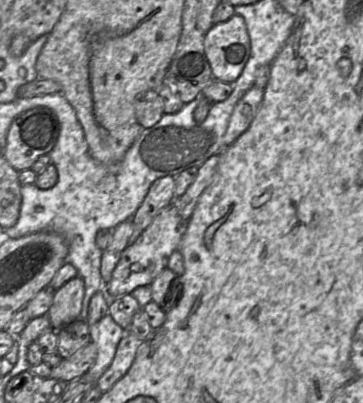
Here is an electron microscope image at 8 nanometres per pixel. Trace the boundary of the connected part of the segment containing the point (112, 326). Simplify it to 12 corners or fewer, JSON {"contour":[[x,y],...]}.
{"contour":[[107,313],[89,326],[97,357],[87,374],[97,382],[126,330]]}

